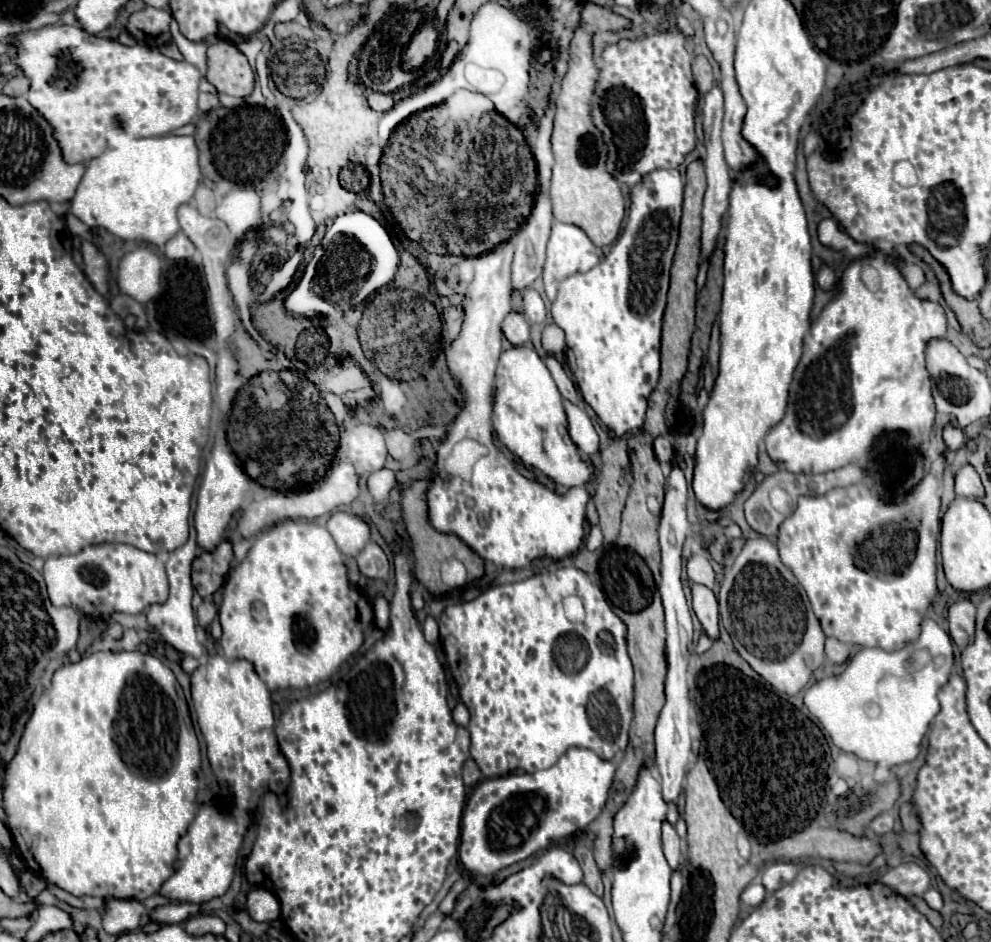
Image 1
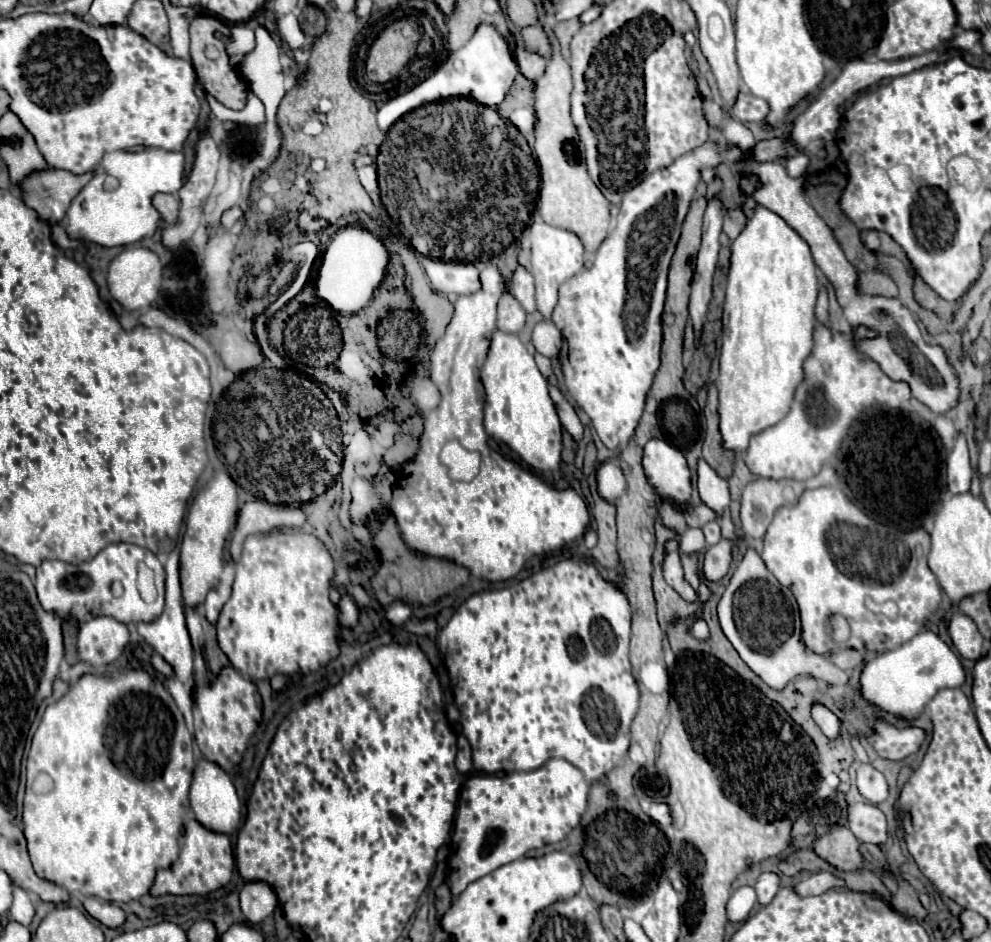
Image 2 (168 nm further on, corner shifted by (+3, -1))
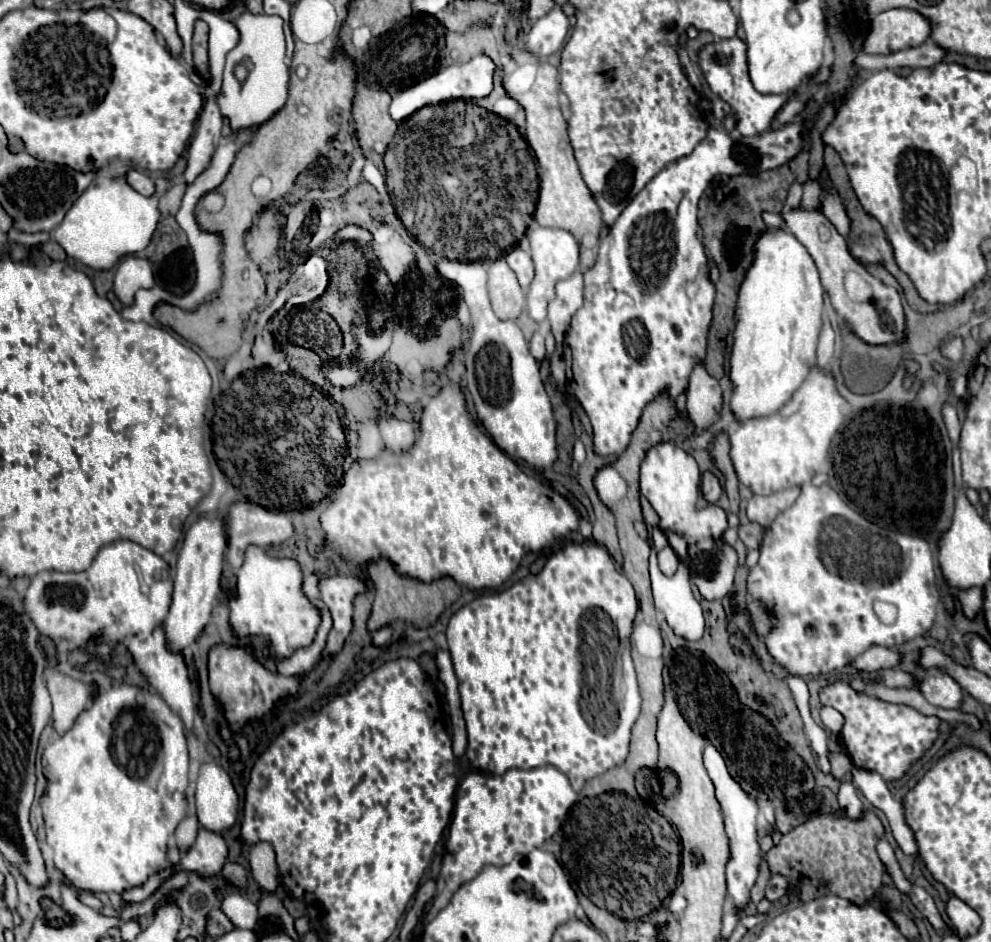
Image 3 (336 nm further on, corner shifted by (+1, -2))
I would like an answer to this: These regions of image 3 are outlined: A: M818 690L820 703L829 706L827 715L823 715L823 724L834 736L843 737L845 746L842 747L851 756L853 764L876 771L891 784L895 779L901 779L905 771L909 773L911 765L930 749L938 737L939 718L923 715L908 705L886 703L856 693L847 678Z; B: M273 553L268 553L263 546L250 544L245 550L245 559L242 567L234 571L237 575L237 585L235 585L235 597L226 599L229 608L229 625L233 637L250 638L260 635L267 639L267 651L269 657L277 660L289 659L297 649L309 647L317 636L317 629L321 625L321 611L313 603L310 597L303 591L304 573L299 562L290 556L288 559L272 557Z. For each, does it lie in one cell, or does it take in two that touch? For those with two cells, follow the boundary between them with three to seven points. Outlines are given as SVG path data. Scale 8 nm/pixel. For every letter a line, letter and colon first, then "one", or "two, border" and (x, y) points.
A: two, border (829, 706), (836, 708), (844, 718), (839, 735)
B: one

